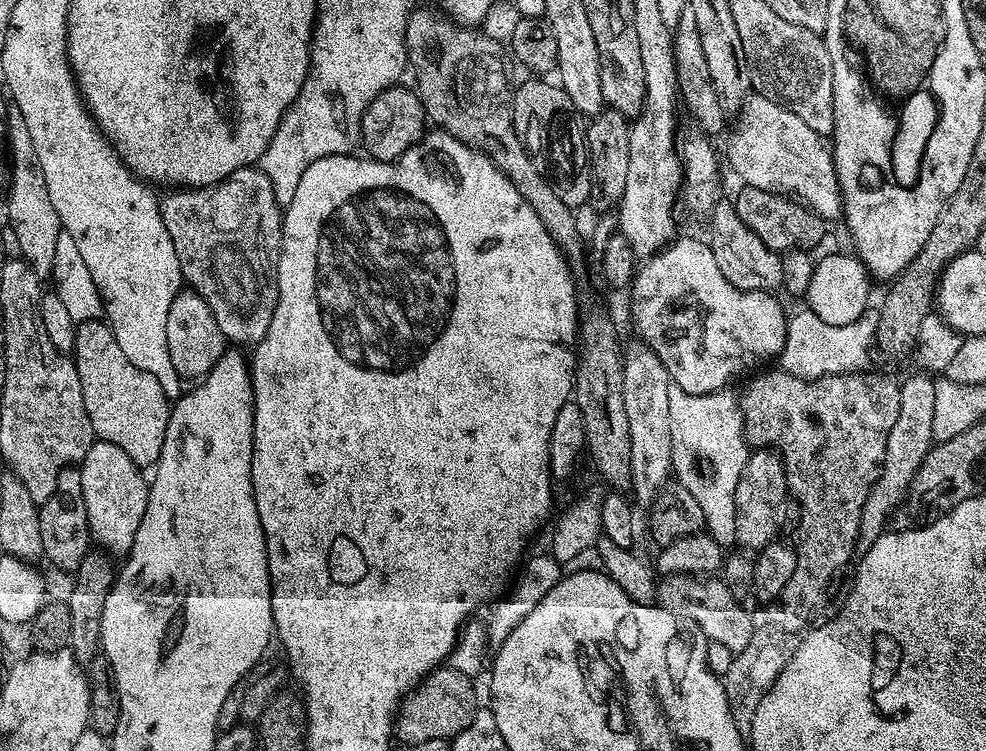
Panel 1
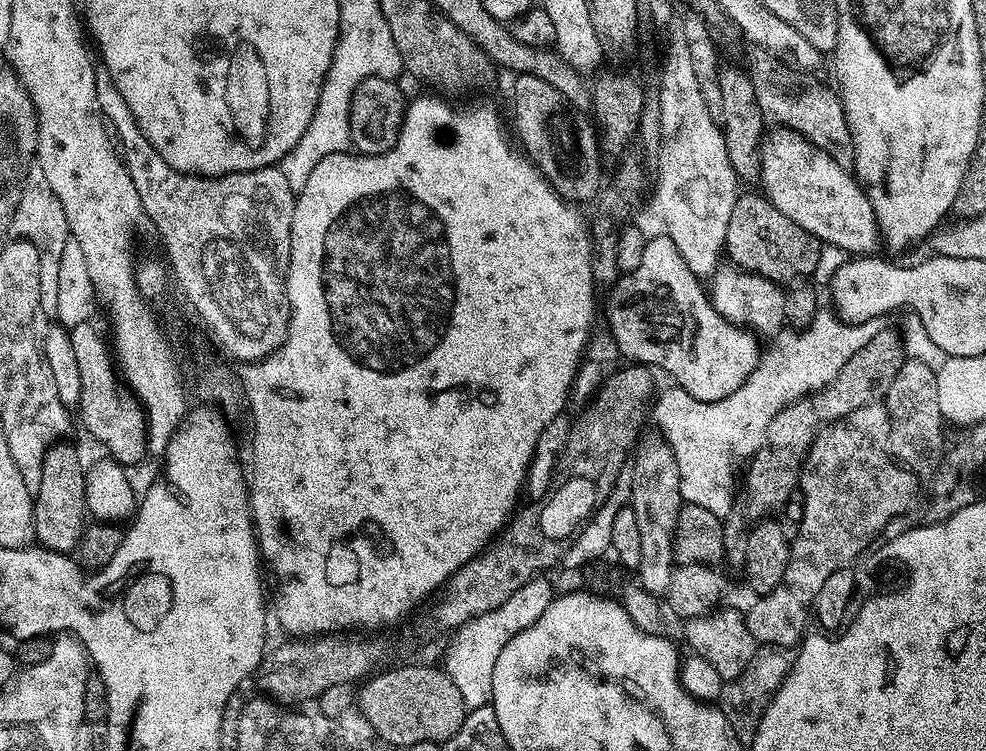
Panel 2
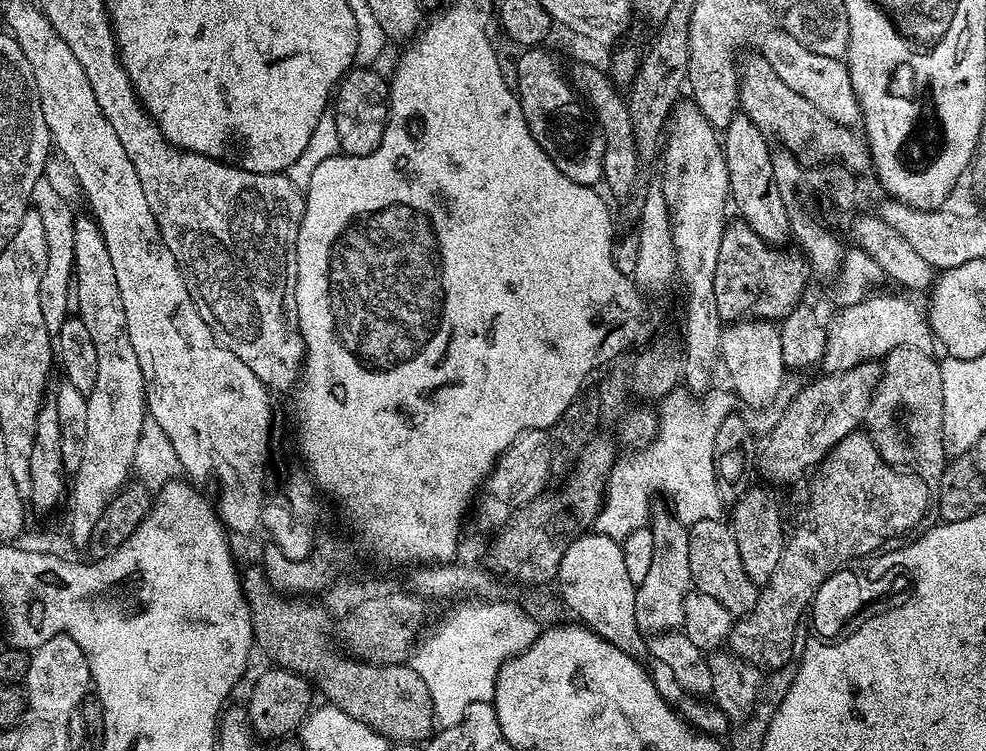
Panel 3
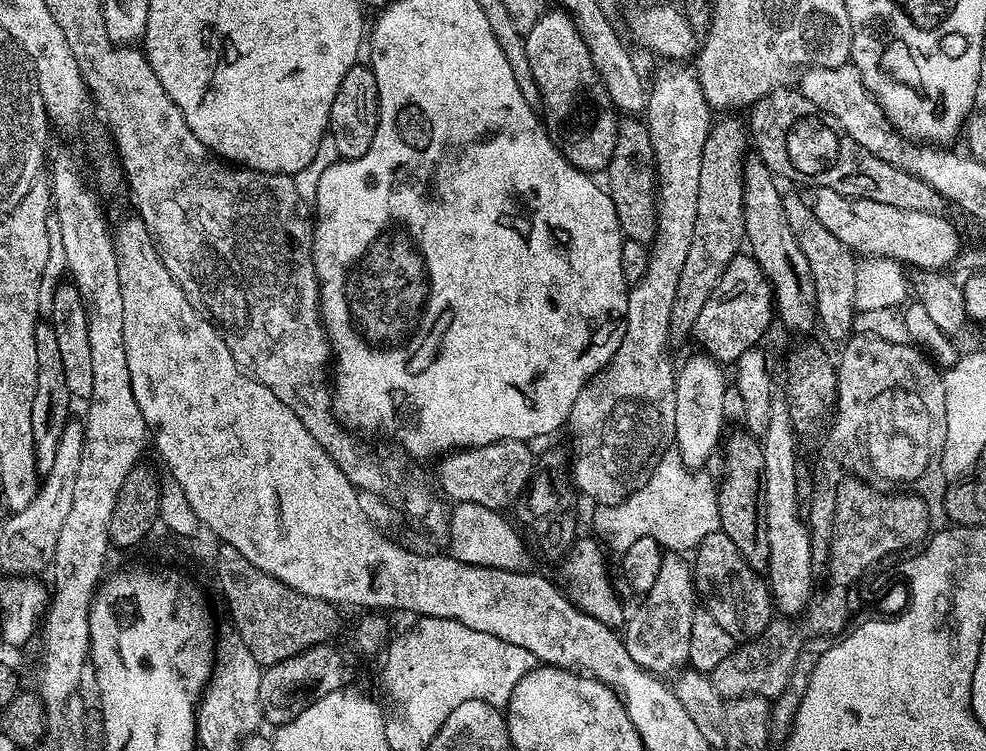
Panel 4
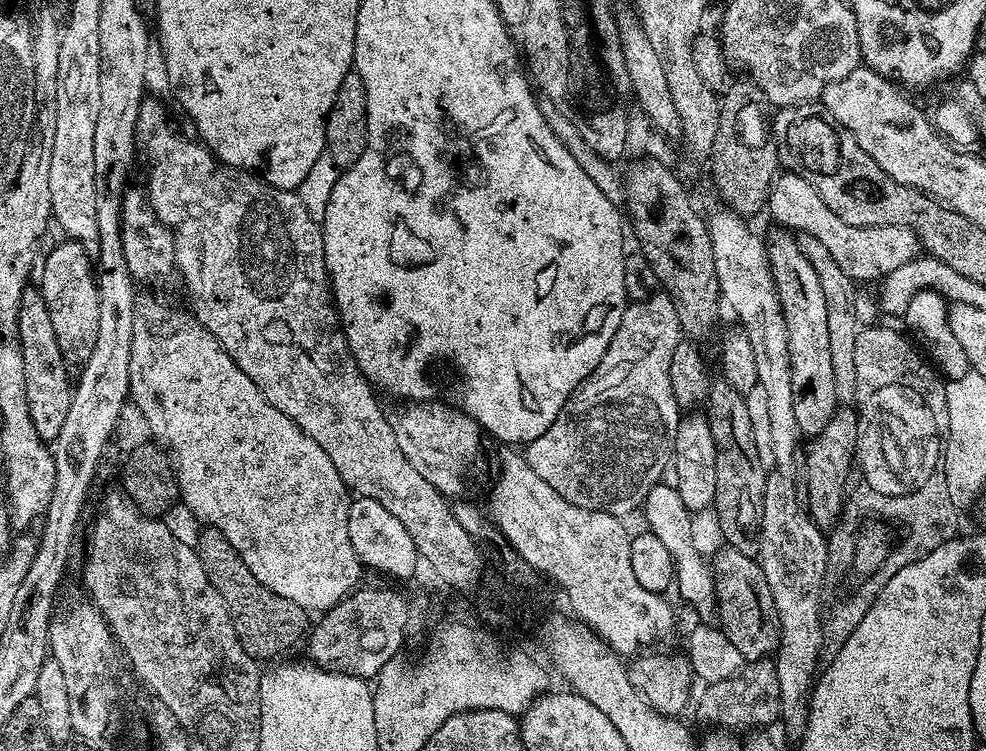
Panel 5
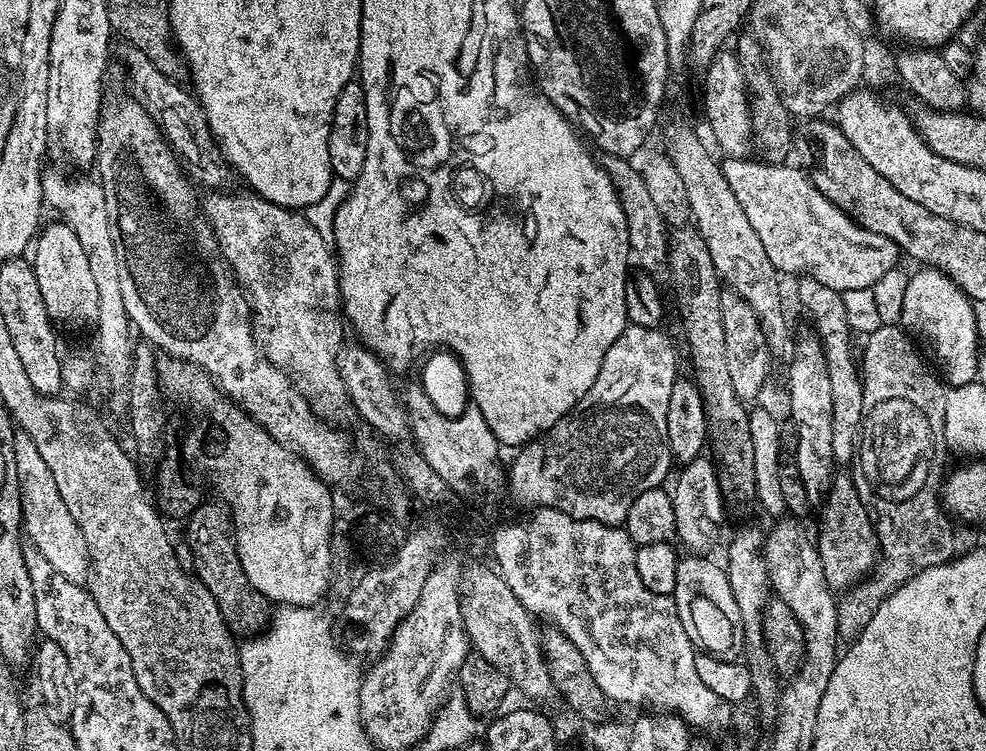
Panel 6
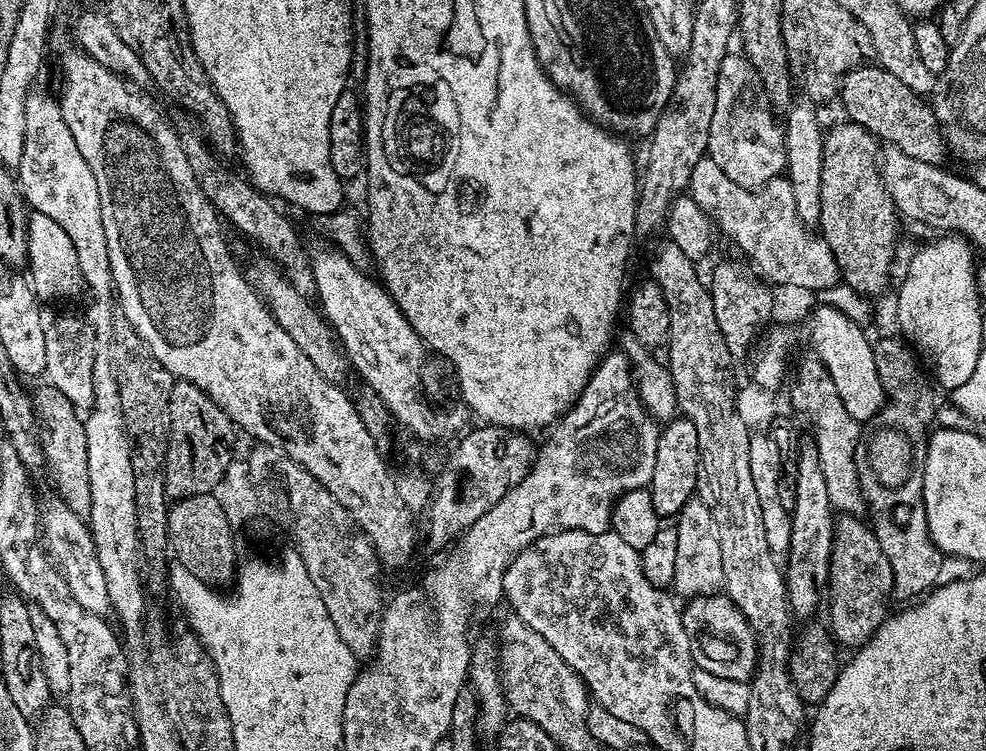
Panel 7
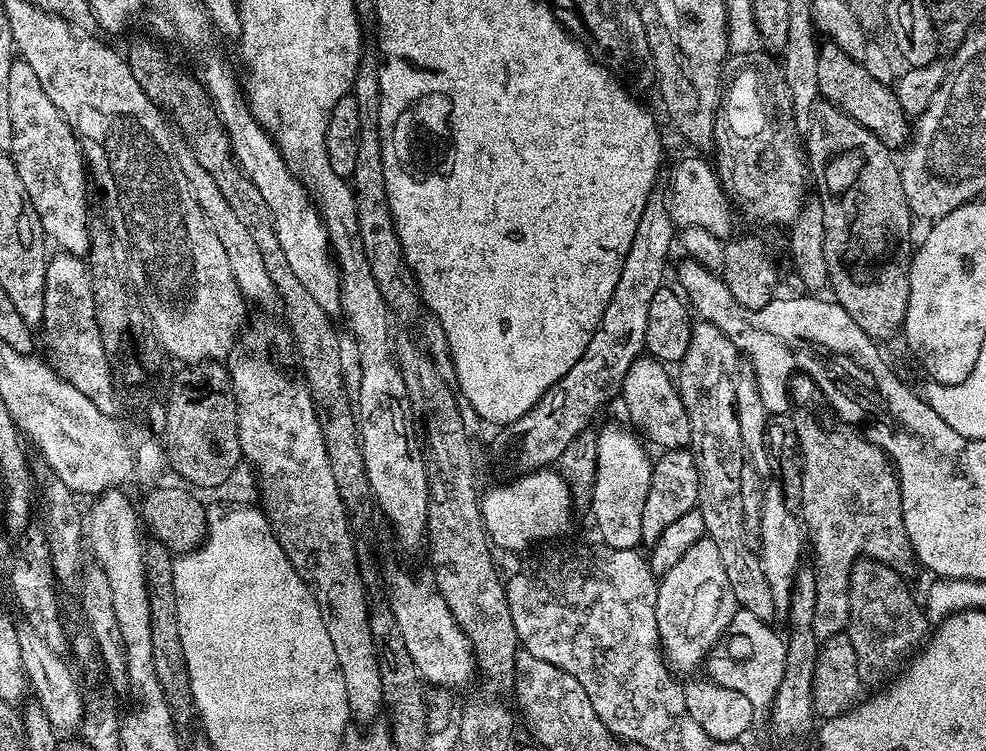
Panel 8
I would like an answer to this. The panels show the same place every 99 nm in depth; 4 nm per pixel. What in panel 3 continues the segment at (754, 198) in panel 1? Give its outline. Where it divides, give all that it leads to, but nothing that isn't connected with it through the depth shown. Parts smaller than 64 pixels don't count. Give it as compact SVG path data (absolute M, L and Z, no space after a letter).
M736 218L736 221L729 223L724 229L722 234L722 242L718 246L718 266L714 266L714 302L716 303L716 309L720 315L721 321L724 322L740 322L745 318L755 318L756 320L771 320L773 322L783 322L784 319L790 314L790 310L797 308L800 303L805 299L804 291L808 288L808 276L810 277L810 265L803 255L799 251L794 250L792 253L782 252L779 247L768 244L763 238L751 229L751 227L740 218Z

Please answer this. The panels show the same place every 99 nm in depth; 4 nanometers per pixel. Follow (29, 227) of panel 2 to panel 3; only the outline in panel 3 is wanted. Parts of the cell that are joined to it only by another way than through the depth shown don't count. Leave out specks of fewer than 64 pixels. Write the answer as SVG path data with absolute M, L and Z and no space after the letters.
M43 176L34 184L31 191L33 209L42 218L45 227L47 242L46 271L42 274L41 297L42 318L45 319L46 330L53 336L58 333L62 324L68 319L72 304L72 283L74 280L74 226L76 225L76 212L73 211L69 202L58 192L57 188Z

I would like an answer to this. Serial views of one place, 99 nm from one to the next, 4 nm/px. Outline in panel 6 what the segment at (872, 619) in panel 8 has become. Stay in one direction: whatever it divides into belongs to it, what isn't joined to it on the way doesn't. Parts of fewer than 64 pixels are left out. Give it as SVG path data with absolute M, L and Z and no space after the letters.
M837 471L832 477L818 511L820 511L820 533L814 536L814 543L829 588L833 593L840 594L859 584L873 571L872 567L874 569L877 567L878 557L881 555L879 539L847 471Z

